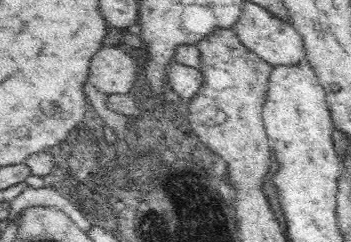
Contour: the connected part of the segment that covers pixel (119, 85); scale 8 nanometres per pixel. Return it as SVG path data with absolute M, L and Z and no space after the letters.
M105 46L101 48L89 67L88 82L107 96L112 94L127 94L136 82L140 65L121 48Z

